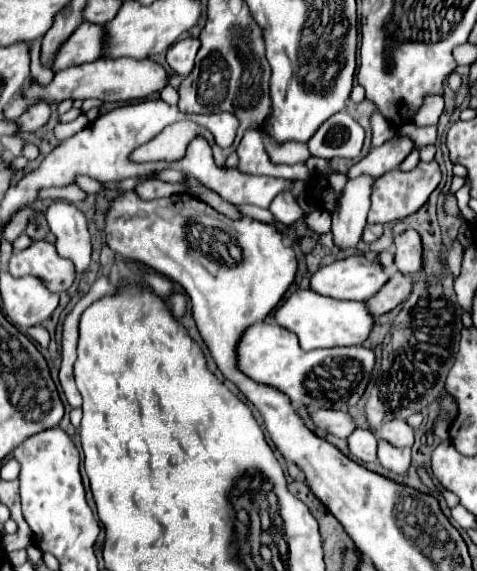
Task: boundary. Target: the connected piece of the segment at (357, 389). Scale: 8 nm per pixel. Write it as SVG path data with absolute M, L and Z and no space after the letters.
M254 323L238 341L238 369L256 383L274 387L288 395L296 407L342 409L356 405L362 397L374 367L374 353L362 345L304 351L298 339L276 323Z

